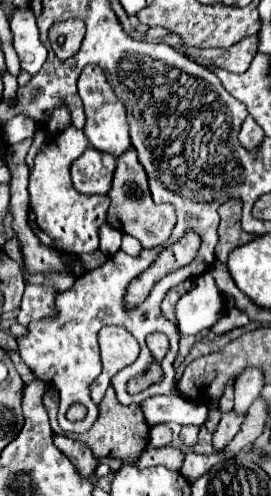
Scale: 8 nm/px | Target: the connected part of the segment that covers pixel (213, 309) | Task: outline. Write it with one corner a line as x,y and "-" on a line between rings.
206,272
198,276
196,286
176,304
178,330
180,334
196,336
202,330
210,330
226,314
226,310
222,292
216,288
214,278

